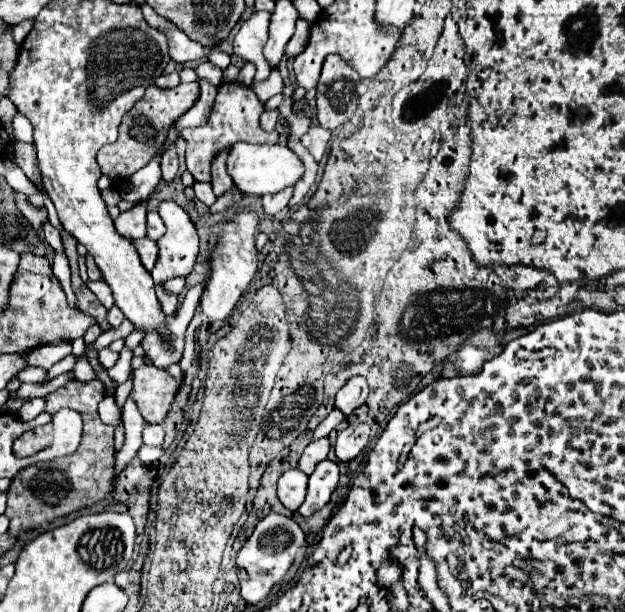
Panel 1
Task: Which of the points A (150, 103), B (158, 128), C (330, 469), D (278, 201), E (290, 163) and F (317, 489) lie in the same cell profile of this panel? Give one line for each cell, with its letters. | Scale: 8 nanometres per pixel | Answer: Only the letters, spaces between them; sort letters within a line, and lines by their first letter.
A B
C F
D
E

